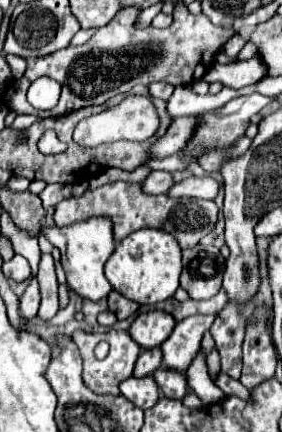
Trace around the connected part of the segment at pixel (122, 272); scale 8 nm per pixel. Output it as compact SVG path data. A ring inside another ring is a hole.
M142 228L116 244L116 250L108 258L104 272L112 288L122 296L138 304L156 304L172 298L180 286L178 280L182 272L182 248L176 238L164 230Z

